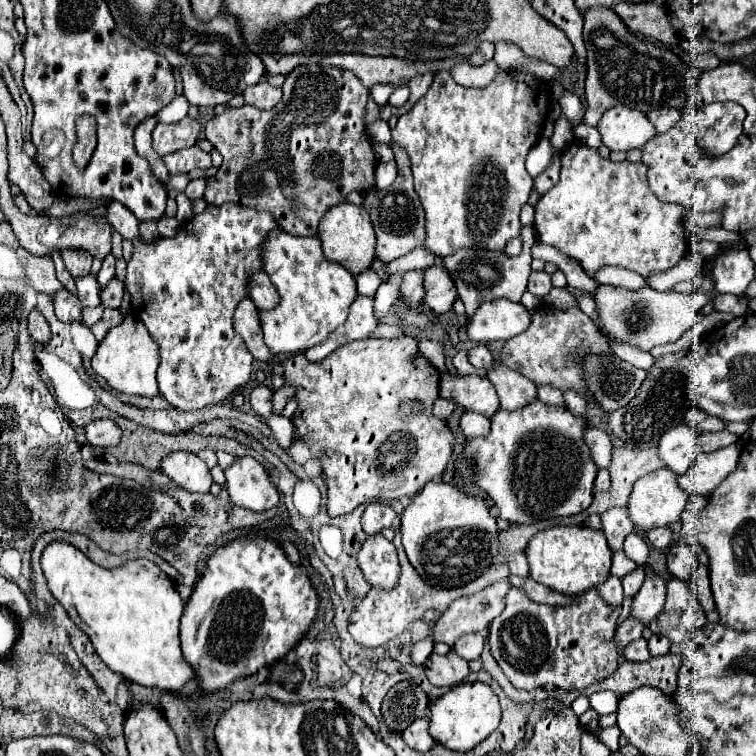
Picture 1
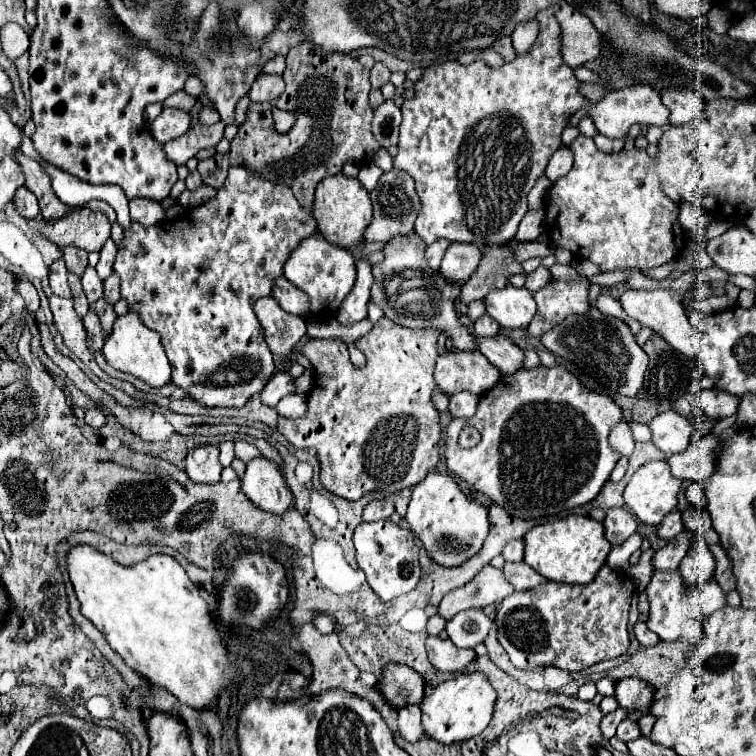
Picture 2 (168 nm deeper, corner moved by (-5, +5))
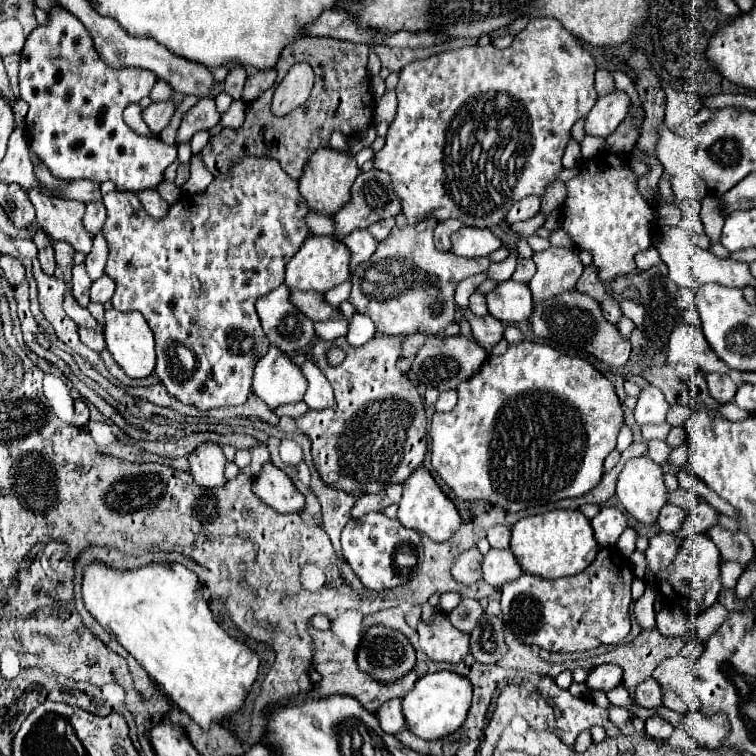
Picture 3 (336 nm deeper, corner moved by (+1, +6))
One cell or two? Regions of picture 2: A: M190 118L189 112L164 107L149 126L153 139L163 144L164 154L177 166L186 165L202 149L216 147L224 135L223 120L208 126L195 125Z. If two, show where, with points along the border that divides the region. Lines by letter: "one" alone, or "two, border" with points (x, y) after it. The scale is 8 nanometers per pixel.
A: two, border (192, 123), (185, 133), (162, 143)

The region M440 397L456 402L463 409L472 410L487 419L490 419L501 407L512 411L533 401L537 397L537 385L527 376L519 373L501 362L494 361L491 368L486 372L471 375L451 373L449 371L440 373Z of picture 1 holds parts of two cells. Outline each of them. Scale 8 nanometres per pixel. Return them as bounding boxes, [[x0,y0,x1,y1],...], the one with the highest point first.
[[484,361,537,410],[440,373,500,419]]

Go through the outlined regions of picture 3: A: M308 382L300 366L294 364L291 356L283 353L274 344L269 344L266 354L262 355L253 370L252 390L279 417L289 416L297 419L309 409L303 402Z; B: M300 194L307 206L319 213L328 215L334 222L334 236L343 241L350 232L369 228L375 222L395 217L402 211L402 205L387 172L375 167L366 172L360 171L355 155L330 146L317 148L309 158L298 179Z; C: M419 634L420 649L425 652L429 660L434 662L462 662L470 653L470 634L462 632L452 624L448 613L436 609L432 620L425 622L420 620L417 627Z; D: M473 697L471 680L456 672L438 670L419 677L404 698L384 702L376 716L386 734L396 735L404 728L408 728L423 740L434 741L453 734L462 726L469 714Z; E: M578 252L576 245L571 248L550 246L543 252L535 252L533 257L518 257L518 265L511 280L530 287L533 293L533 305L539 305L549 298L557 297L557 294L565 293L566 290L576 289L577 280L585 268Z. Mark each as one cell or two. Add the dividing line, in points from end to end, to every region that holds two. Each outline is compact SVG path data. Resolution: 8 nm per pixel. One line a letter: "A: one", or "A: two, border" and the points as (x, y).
A: two, border (302, 401), (283, 403), (273, 411)
B: two, border (360, 171), (351, 185), (349, 199), (331, 217)
C: one
D: two, border (401, 699), (401, 711), (407, 727)
E: two, border (533, 257), (536, 268), (527, 285)

